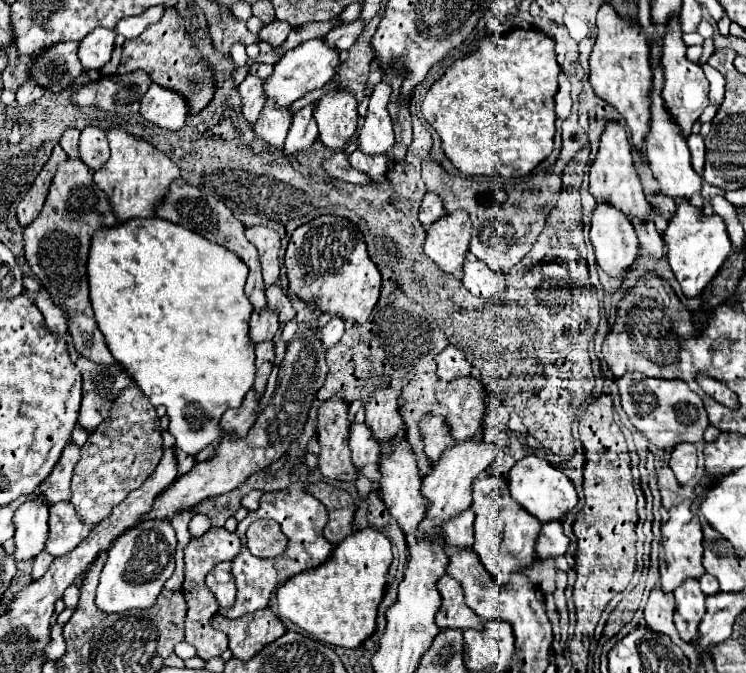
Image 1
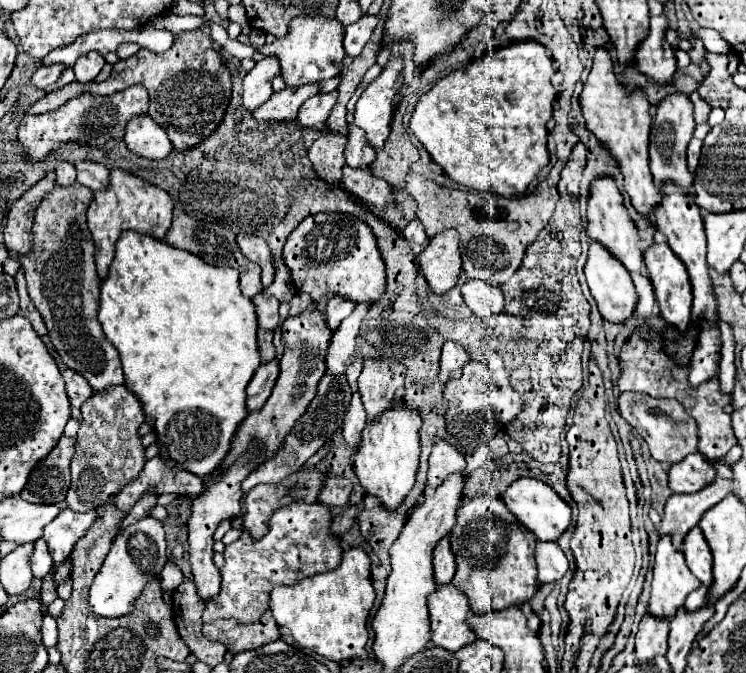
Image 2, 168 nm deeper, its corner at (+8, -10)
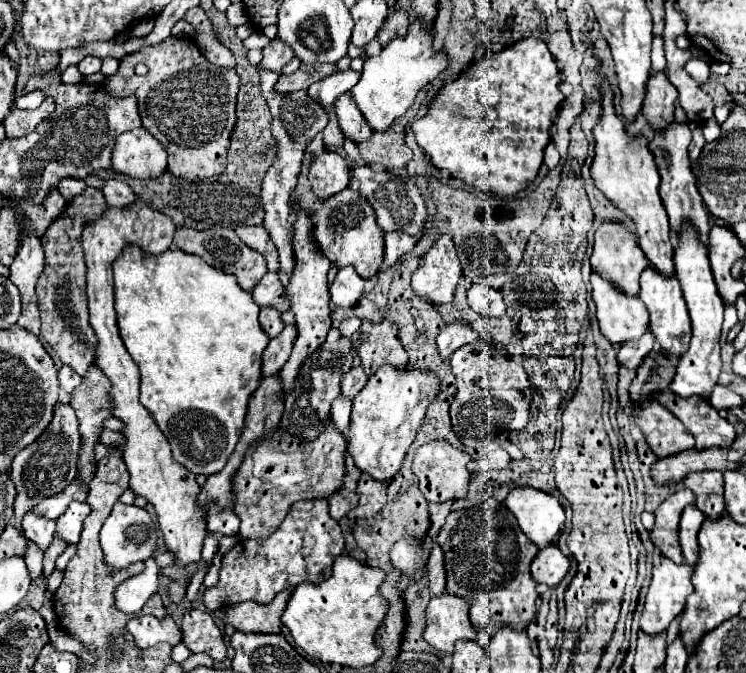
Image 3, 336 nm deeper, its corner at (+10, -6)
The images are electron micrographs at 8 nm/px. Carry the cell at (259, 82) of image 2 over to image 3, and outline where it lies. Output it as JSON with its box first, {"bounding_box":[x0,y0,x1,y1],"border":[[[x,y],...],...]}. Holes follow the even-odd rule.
{"bounding_box":[258,38,294,74],"border":[[[274,38],[272,42],[270,42],[270,46],[266,46],[264,50],[262,50],[262,62],[258,64],[258,68],[260,70],[270,70],[270,72],[276,72],[276,74],[280,74],[282,72],[282,68],[294,58],[294,52],[292,52],[292,48],[288,48],[284,42],[280,42],[278,38]]]}

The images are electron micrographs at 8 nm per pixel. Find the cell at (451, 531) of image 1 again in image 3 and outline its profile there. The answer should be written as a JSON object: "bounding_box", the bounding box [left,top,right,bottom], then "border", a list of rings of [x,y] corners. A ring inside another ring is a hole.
{"bounding_box":[426,544,446,596],"border":[[[438,544],[432,546],[426,570],[428,570],[428,580],[430,580],[430,592],[434,596],[444,594],[444,588],[446,588],[446,568],[444,568],[444,554],[442,554],[442,548]]]}

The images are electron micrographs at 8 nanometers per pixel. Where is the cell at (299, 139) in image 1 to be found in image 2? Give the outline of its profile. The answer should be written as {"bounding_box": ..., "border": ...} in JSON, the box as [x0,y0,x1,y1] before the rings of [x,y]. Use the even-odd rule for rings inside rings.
{"bounding_box":[296,90,338,126],"border":[[[332,90],[328,94],[316,94],[312,98],[308,98],[302,108],[300,108],[300,114],[296,118],[298,126],[316,126],[316,124],[324,124],[332,106],[336,104],[336,98],[338,98],[338,90]]]}

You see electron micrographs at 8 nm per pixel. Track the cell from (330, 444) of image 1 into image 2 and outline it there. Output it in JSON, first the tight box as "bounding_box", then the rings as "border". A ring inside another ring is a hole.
{"bounding_box":[320,476,352,506],"border":[[[326,476],[326,484],[320,492],[320,502],[326,506],[348,506],[352,482],[342,476]]]}

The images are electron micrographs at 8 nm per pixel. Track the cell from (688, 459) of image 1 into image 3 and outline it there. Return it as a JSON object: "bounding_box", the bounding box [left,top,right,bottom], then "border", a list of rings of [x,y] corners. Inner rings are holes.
{"bounding_box":[682,472,724,518],"border":[[[692,472],[682,486],[696,494],[696,506],[708,514],[708,518],[718,518],[724,512],[722,472]]]}

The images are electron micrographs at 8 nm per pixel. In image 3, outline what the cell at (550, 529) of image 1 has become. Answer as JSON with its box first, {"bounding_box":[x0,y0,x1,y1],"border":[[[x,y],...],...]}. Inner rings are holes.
{"bounding_box":[532,546,568,586],"border":[[[548,546],[536,554],[532,562],[532,578],[540,584],[556,586],[568,572],[568,558],[560,552],[558,546]]]}

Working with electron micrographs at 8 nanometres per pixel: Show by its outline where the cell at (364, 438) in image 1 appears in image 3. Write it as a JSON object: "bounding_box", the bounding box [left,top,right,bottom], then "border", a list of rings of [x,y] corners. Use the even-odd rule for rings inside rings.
{"bounding_box":[342,366,368,400],"border":[[[362,366],[358,368],[352,368],[348,374],[344,374],[344,380],[342,380],[342,396],[352,400],[356,396],[356,392],[360,392],[360,388],[364,388],[368,376],[364,374]]]}

